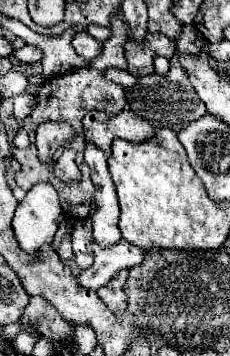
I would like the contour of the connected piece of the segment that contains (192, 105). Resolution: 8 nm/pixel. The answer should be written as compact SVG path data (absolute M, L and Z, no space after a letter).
M172 58L170 70L164 76L158 74L148 74L140 76L138 84L132 88L124 88L124 98L126 98L126 108L132 110L136 116L142 120L148 120L154 126L166 126L166 128L180 128L188 122L194 122L206 114L204 102L196 96L192 84L188 84L186 72L180 68L178 58Z

